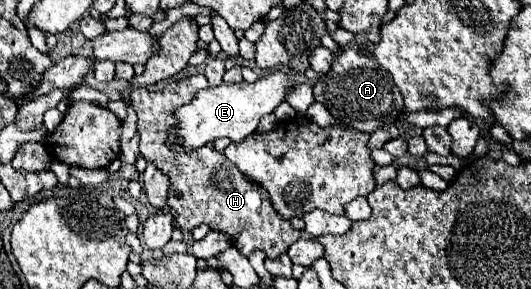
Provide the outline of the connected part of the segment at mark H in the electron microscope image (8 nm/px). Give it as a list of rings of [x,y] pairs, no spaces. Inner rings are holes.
[[[199,73],[195,77],[185,77],[181,81],[171,81],[163,89],[135,89],[135,91],[131,91],[131,105],[137,113],[137,133],[141,135],[141,141],[139,141],[141,155],[145,157],[147,163],[153,163],[155,167],[159,167],[161,173],[165,173],[169,177],[169,181],[171,181],[169,207],[173,207],[171,211],[177,213],[175,221],[177,221],[179,229],[191,231],[191,229],[199,227],[201,223],[205,223],[213,231],[225,233],[233,241],[233,247],[241,255],[249,257],[253,251],[259,249],[259,251],[265,253],[267,259],[275,259],[275,257],[287,253],[291,243],[295,243],[301,237],[301,233],[297,229],[293,229],[289,221],[283,221],[283,219],[279,219],[279,215],[275,215],[275,209],[271,205],[271,199],[267,197],[267,191],[263,191],[263,187],[251,183],[241,171],[235,171],[235,167],[231,167],[231,163],[227,163],[227,157],[213,149],[213,143],[209,143],[207,147],[199,147],[199,151],[187,151],[183,155],[175,155],[163,143],[167,127],[171,127],[171,123],[175,123],[175,119],[173,119],[175,107],[181,107],[181,105],[189,103],[195,97],[197,91],[207,89],[207,87],[209,87],[209,83],[207,83],[205,75]]]

